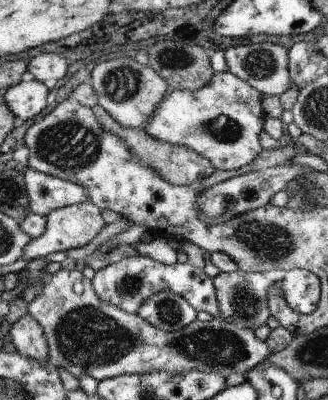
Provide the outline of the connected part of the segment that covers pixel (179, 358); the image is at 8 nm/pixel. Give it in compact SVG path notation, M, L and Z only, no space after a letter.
M61 268L42 285L41 295L28 305L28 312L41 324L48 341L48 357L56 365L61 364L76 378L90 375L99 380L112 378L121 374L140 374L149 370L167 370L173 375L191 370L207 373L218 373L228 378L231 373L252 370L263 362L272 352L264 341L258 340L253 330L227 322L219 316L211 321L195 320L176 332L164 332L154 328L137 314L130 314L113 304L102 302L95 293L91 280L85 278L76 268Z

